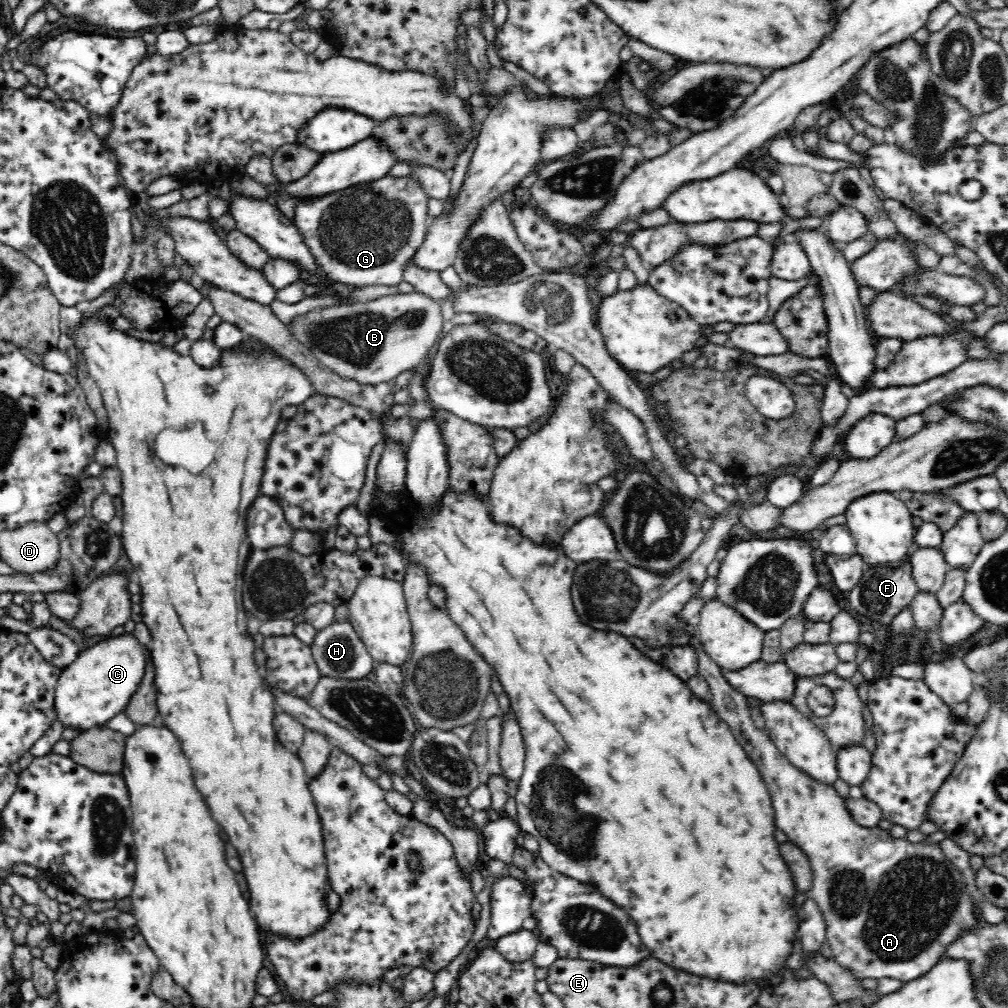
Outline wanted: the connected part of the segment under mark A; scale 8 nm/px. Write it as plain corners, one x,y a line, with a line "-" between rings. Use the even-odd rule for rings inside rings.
685,628
685,632
692,636
690,644
697,650
698,653
699,673
710,686
710,693
712,694
710,705
712,710
721,721
728,724
731,728
732,734
735,736
735,739
738,740
738,744
740,744
744,751
748,752
748,758
756,764
756,768
758,768
758,772
760,772
760,776
762,776
762,780
764,780
764,784
766,784
766,788
768,788
768,792
770,792
770,798
772,798
772,808
774,808
774,822
776,822
776,826
778,826
782,832
786,832
785,835
788,836
788,842
794,843
796,846
800,847
802,852
810,861
810,866
812,867
812,888
808,892
808,895
815,900
815,903
819,906
820,912
824,917
824,922
826,923
826,932
824,935
826,935
826,941
828,942
828,946
830,946
830,958
834,959
834,962
844,968
844,970
850,971
852,976
857,979
893,978
905,983
909,980
914,980
915,978
922,976
925,972
928,972
928,970
930,970
932,966
935,966
938,960
940,960
940,956
944,954
944,948
946,948
952,940
956,940
958,932
960,932
964,926
972,926
972,924
974,924
972,899
968,892
964,892
966,882
962,880
960,870
958,870
958,868
954,866
950,860
946,859
946,856
942,854
937,844
912,844
903,838
890,837
887,830
880,830
880,828
877,827
862,827
859,826
855,820
852,820
852,817
850,816
850,813
848,813
848,809
844,804
844,799
836,793
833,785
817,781
810,775
807,775
804,771
801,771
797,766
794,766
794,764
792,764
778,750
778,747
770,740
770,737
766,734
765,730
759,729
756,725
754,725
754,721
752,721
752,718
750,717
750,710
752,709
750,697
742,695
739,691
736,691
732,686
730,686
724,677
724,673
722,673
722,669
704,652
704,649
700,646
700,639
698,639
698,636
694,633
694,628
-
724,696
732,696
734,702
736,702
736,712
731,712
728,708
726,708
726,704
724,704

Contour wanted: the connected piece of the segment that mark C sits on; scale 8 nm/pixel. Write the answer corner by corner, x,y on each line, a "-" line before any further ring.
130,633
104,637
90,647
84,647
78,656
62,668
55,689
57,720
65,728
80,731
104,726
110,718
122,712
140,688
147,667
146,647

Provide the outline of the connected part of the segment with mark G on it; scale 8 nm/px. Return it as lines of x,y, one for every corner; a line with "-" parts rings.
388,174
378,180
354,184
332,194
313,199
294,199
295,216
290,221
298,228
298,234
308,246
308,253
312,254
318,276
321,272
324,278
347,289
375,284
396,286
403,281
402,266
414,256
416,248
424,240
429,220
429,199
420,182
411,174

